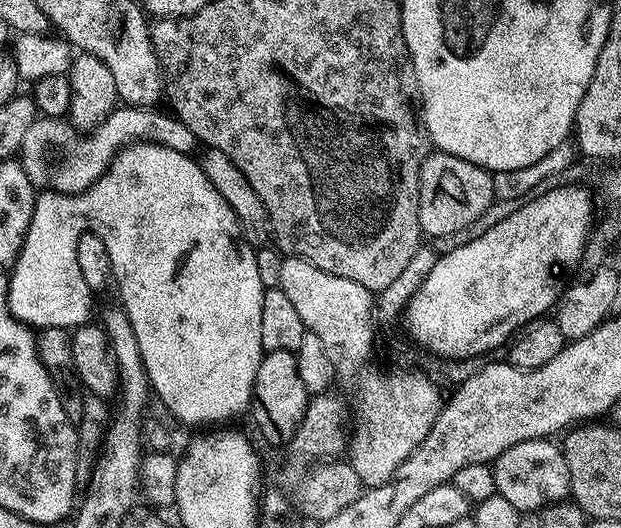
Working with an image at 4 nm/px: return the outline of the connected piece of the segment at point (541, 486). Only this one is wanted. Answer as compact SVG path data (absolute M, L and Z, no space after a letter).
M545 438L525 440L521 444L513 444L493 463L497 488L495 492L505 496L513 508L520 512L539 510L543 506L551 506L554 502L562 502L570 495L571 477L569 464L565 464L565 456L554 441Z

